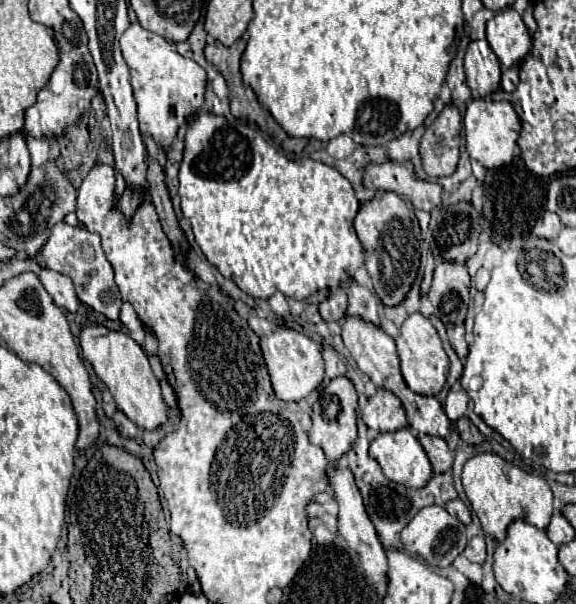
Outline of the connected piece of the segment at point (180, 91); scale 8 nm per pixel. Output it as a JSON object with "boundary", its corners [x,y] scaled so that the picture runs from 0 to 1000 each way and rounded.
{"boundary":[[[229,38],[208,61],[208,81],[226,114],[226,141],[240,174],[243,220],[264,227],[288,253],[299,247],[309,210],[323,204],[354,174],[358,118],[333,98],[316,94],[285,61],[253,51],[243,38]]]}

